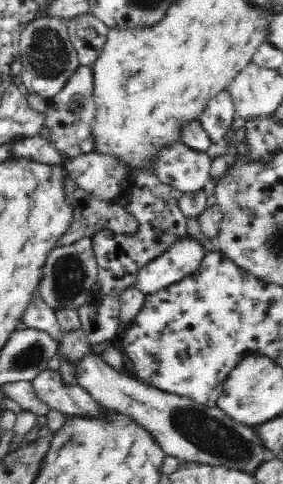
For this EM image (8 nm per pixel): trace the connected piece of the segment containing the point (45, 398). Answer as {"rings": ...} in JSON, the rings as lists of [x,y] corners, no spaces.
{"rings":[[[58,370],[42,371],[31,381],[33,392],[42,403],[66,417],[101,418],[100,404],[79,384],[63,382]]]}

